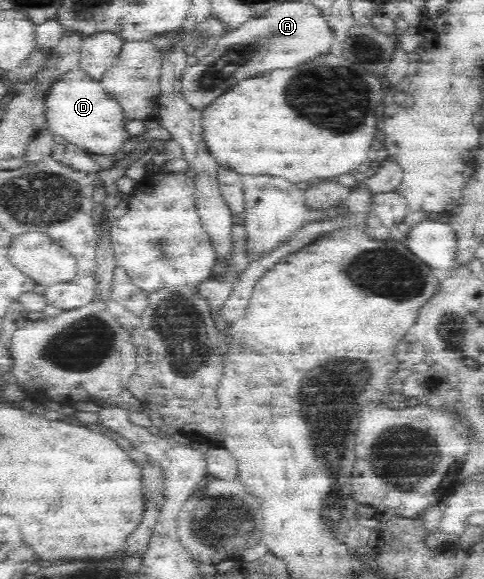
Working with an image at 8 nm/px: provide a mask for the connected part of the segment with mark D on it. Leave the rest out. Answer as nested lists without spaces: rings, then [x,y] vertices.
[[[79,68],[67,72],[49,88],[45,110],[46,122],[53,134],[91,155],[113,156],[123,150],[125,142],[131,137],[127,131],[128,120],[121,103],[105,92],[100,82],[95,82]]]

